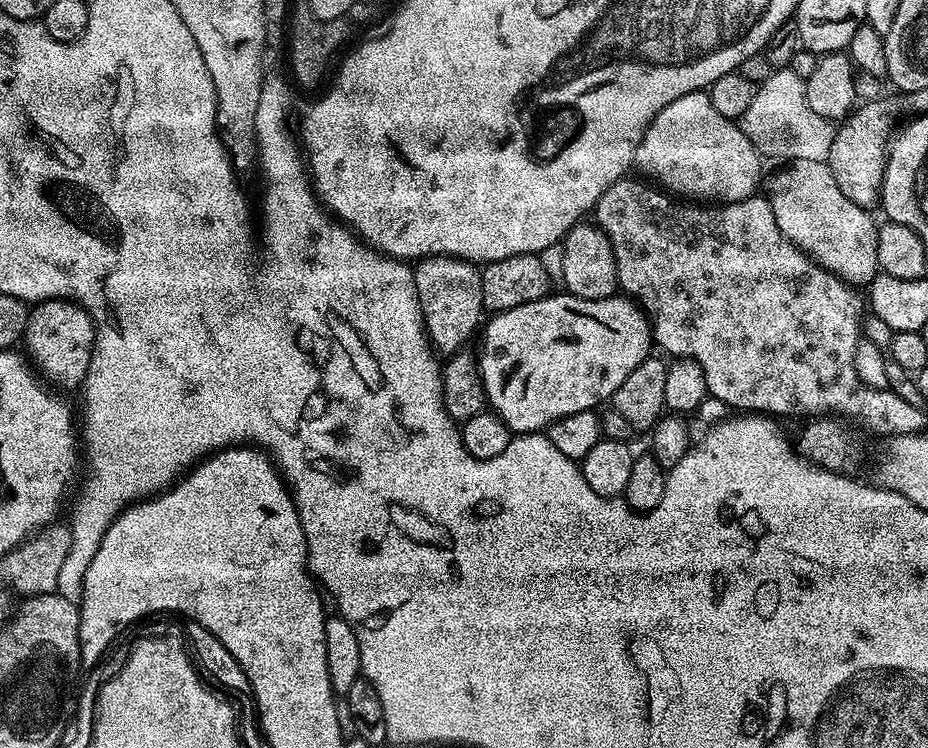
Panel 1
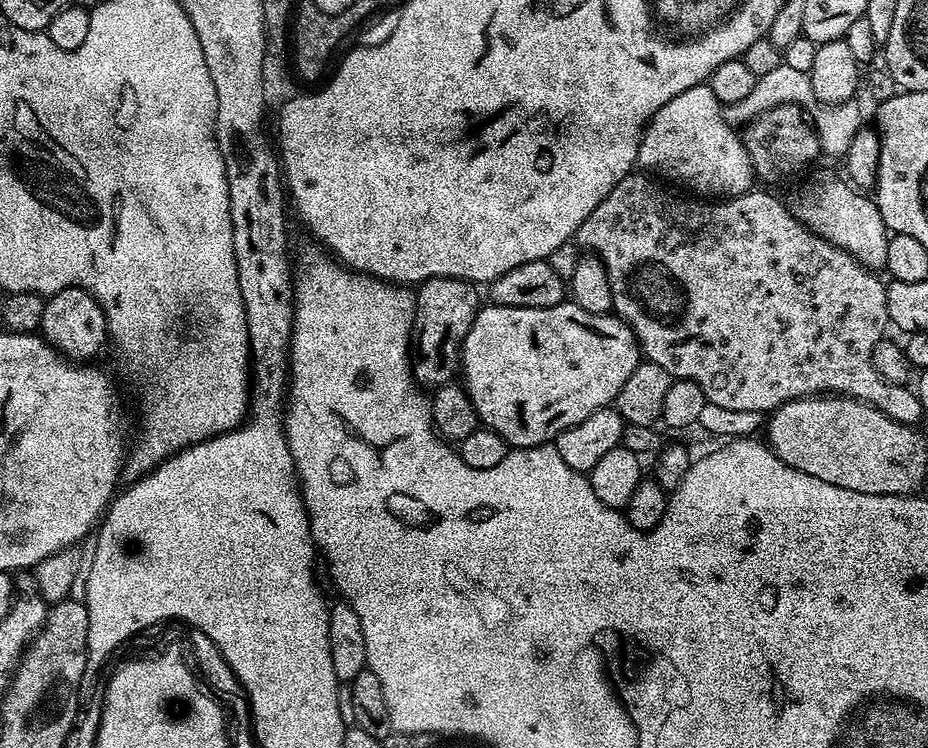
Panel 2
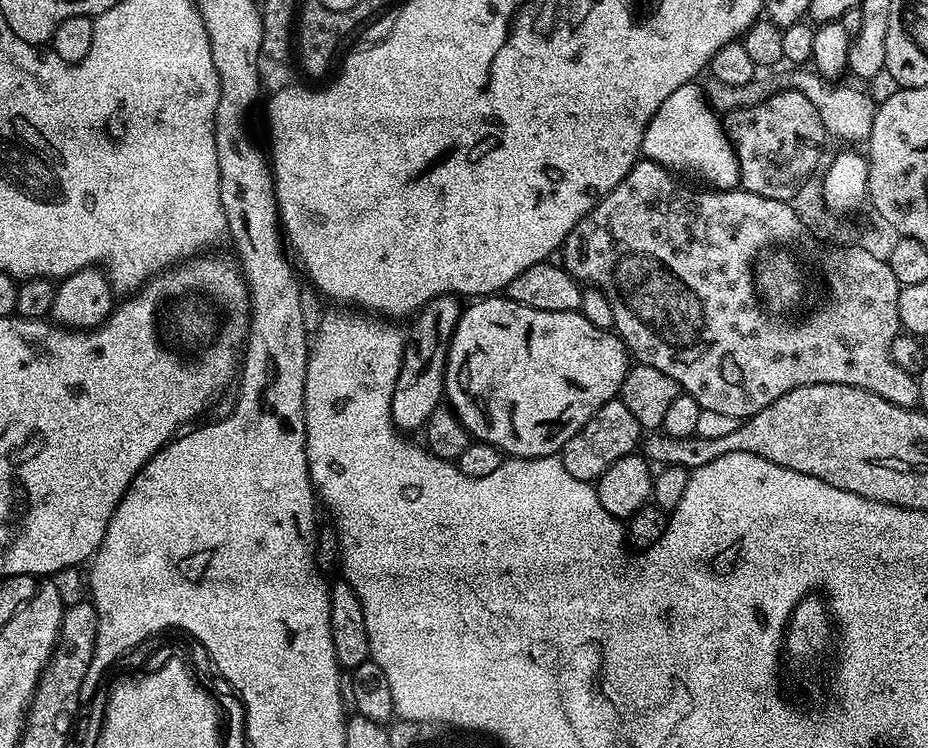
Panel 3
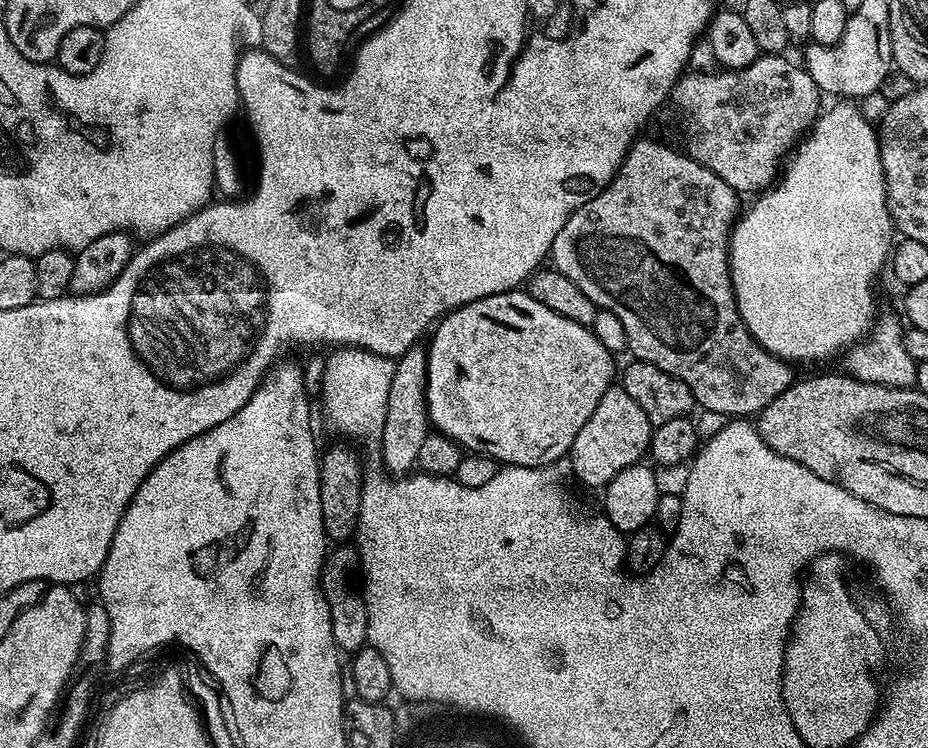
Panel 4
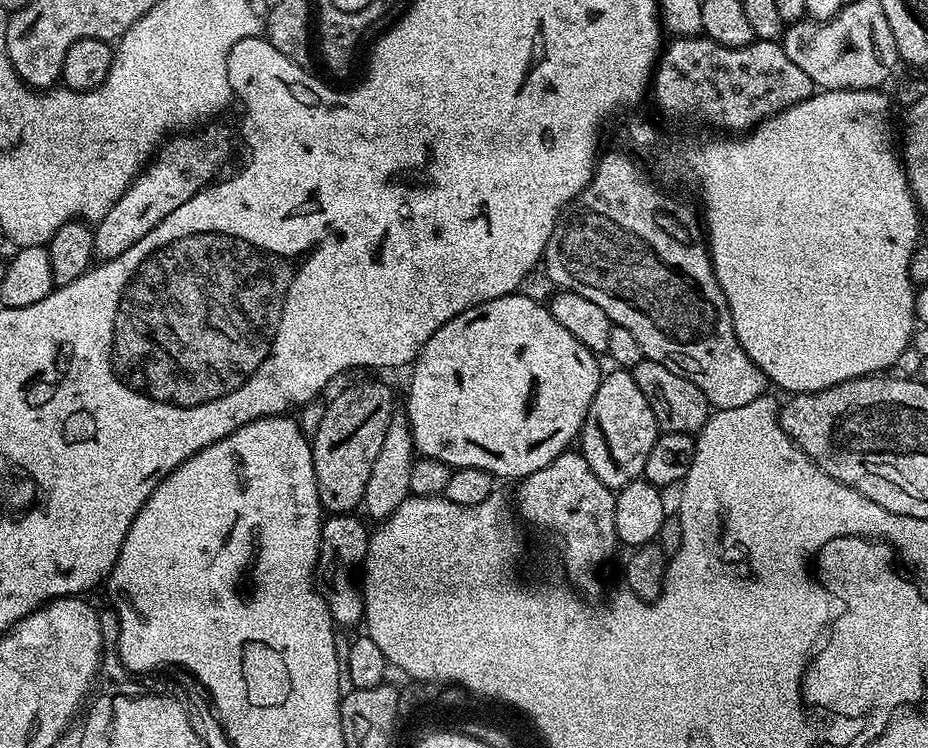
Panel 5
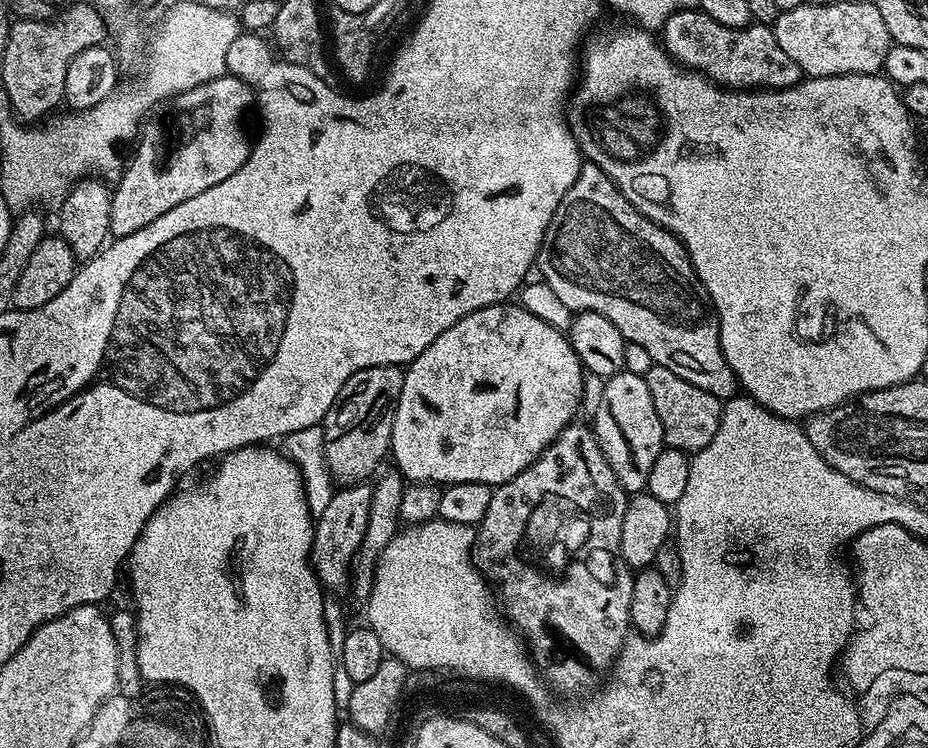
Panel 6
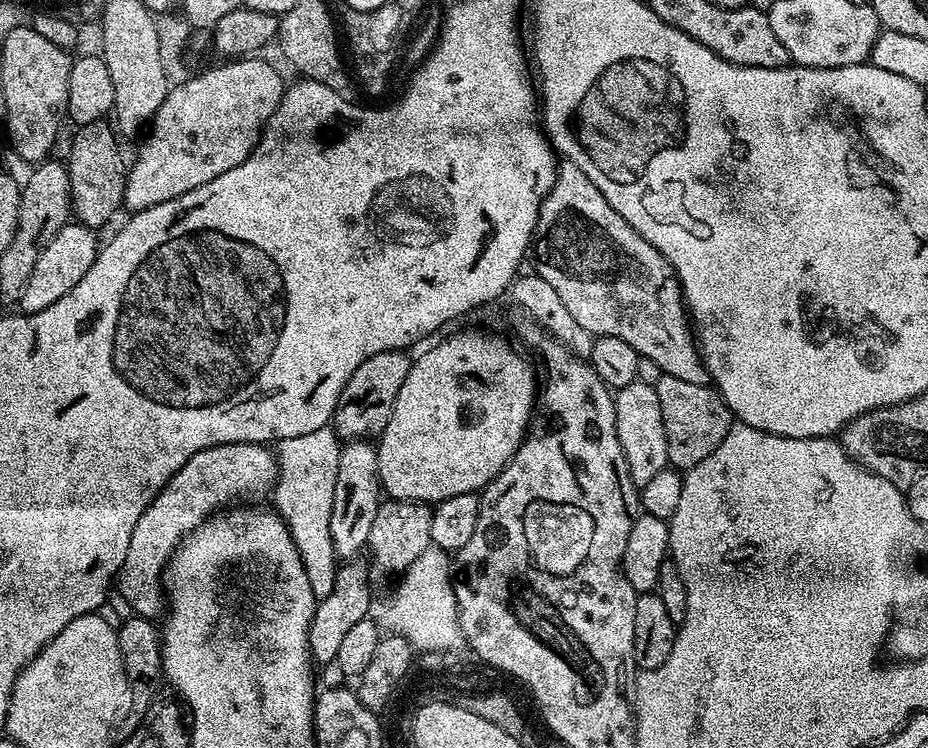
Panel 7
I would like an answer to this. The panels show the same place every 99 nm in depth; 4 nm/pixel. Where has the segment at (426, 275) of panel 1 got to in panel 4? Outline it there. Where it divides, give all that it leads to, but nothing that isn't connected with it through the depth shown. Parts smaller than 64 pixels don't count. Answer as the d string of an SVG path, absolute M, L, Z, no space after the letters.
M416 343L395 361L394 378L390 378L390 398L386 402L386 418L378 437L380 460L393 477L411 473L416 468L416 459L422 441L430 431L428 418L428 350L423 343Z

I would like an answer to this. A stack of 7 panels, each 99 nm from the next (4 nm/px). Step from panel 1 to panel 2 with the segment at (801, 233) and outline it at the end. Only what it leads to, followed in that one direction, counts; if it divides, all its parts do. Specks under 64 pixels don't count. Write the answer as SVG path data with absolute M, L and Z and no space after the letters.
M818 174L812 185L804 189L792 204L793 215L803 222L816 236L830 242L836 248L851 253L866 268L878 272L885 269L888 231L882 222L881 212L871 197L864 197L839 175Z

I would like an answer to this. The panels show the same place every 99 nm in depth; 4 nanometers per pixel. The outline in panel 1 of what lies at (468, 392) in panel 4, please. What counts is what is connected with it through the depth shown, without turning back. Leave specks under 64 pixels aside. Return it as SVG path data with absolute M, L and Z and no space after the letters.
M549 294L538 302L526 302L514 310L497 312L491 319L483 325L484 345L478 351L480 383L484 385L491 411L506 422L513 434L540 432L566 414L599 409L603 400L604 403L611 401L618 386L648 359L654 348L649 317L637 301L624 294L601 300Z

